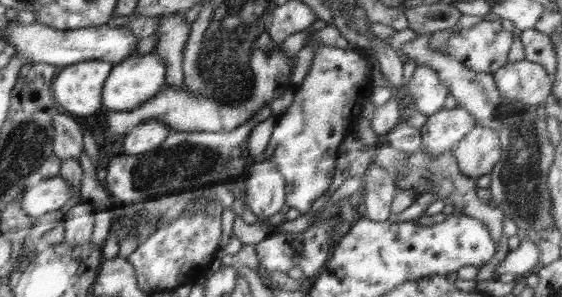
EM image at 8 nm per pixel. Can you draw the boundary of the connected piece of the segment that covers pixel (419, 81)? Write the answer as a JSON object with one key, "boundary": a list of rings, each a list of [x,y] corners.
{"boundary":[[[424,64],[417,65],[404,91],[416,111],[432,115],[444,109],[444,100],[450,96],[450,85],[446,85],[430,65]]]}

